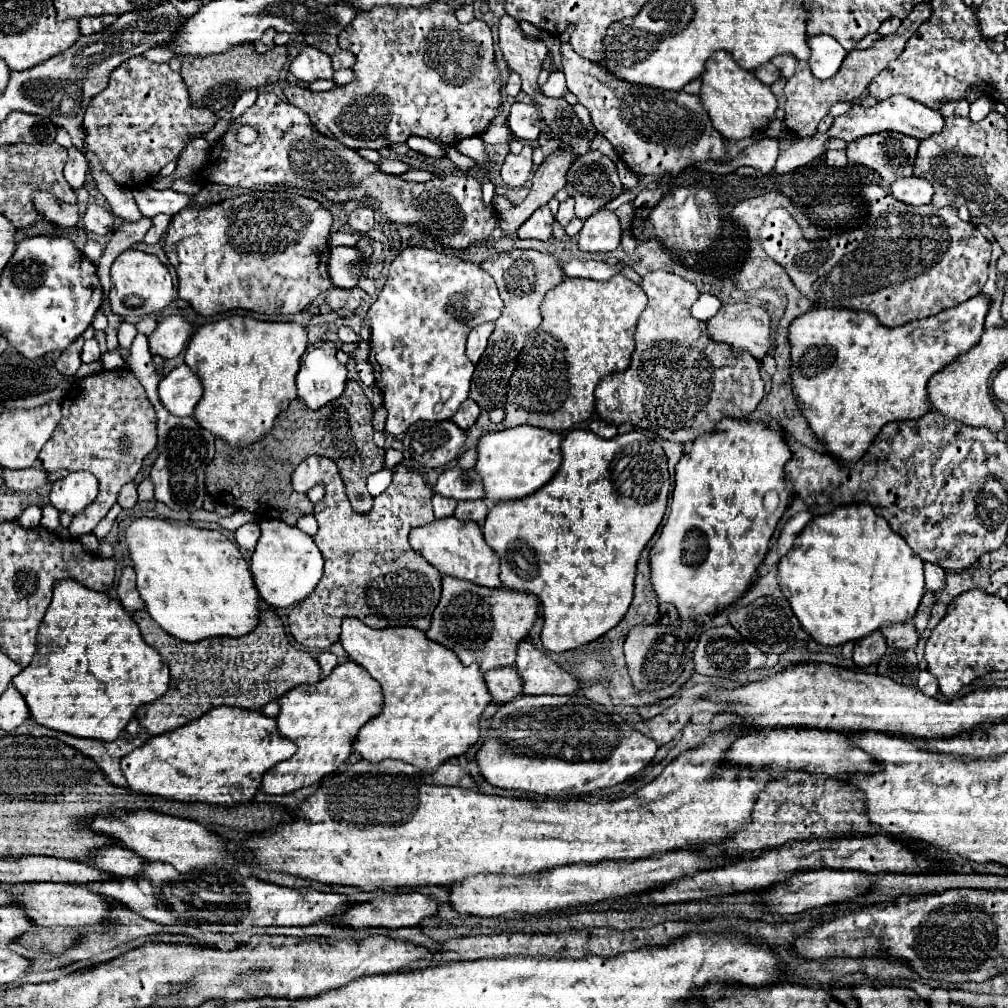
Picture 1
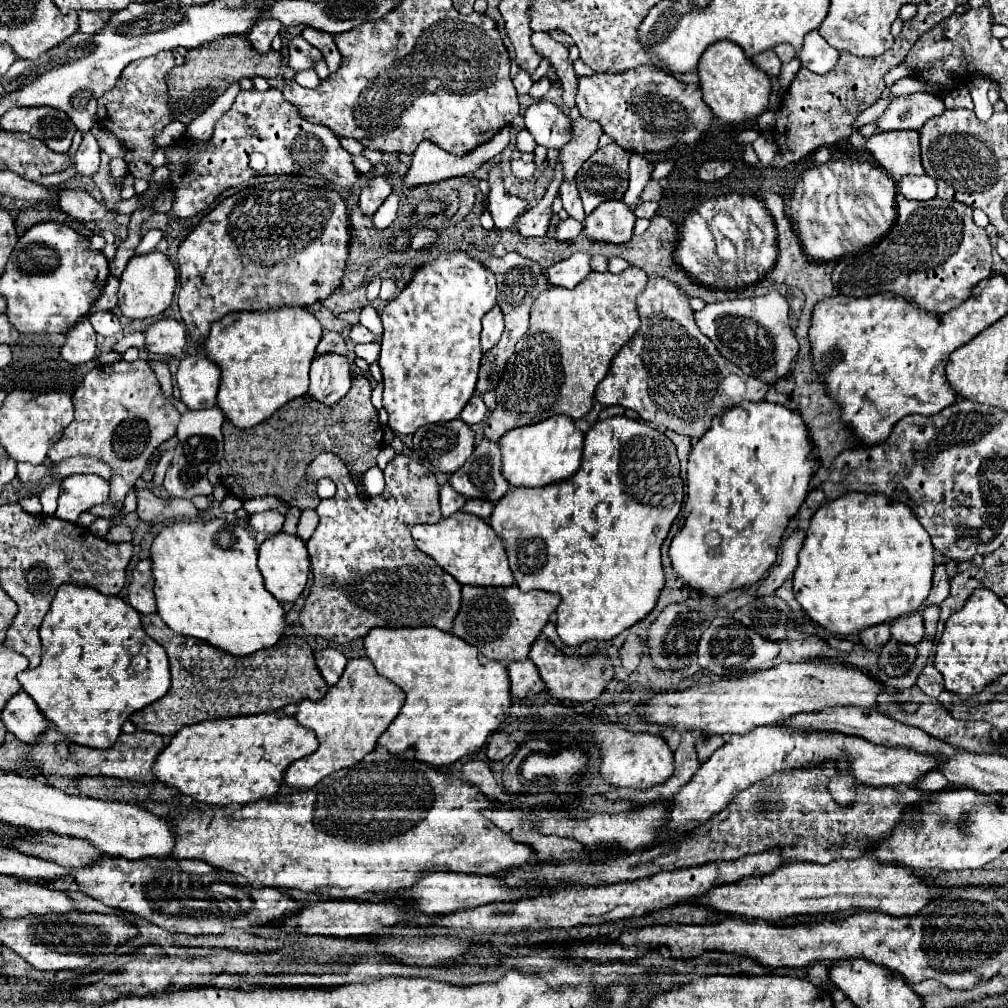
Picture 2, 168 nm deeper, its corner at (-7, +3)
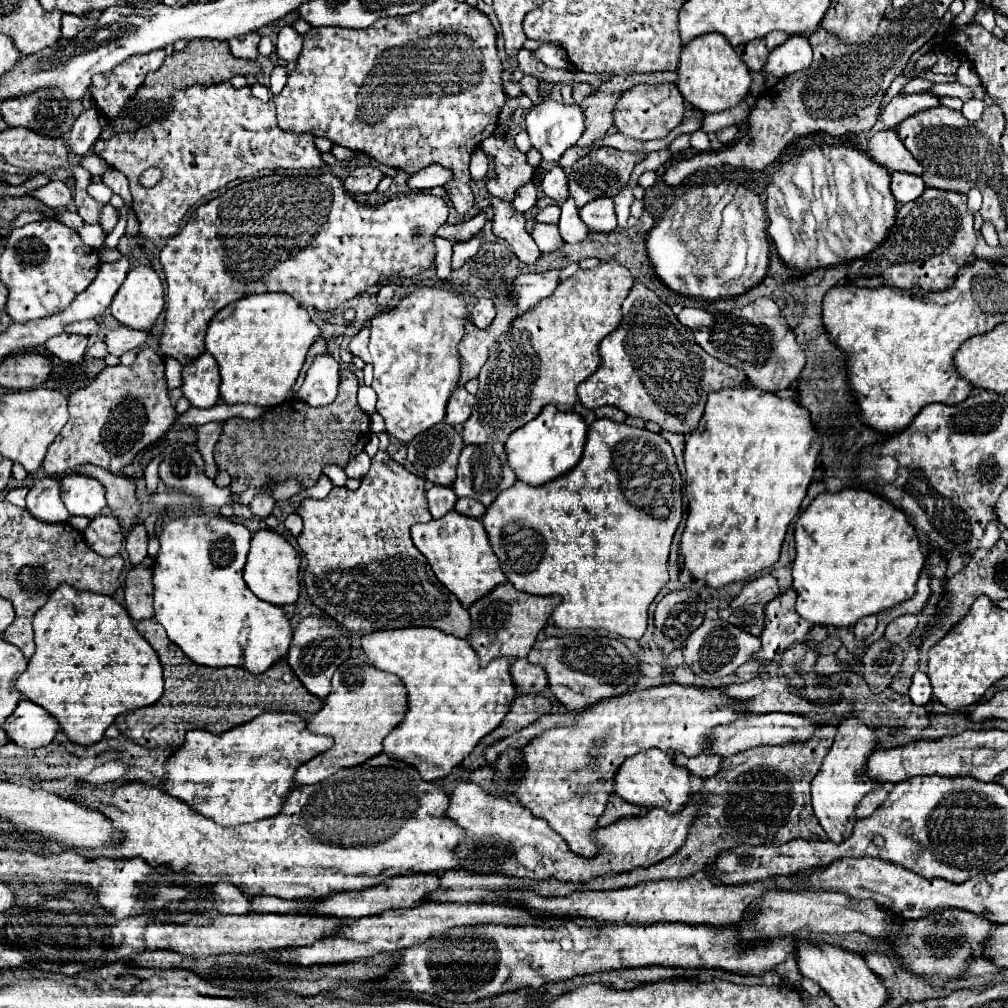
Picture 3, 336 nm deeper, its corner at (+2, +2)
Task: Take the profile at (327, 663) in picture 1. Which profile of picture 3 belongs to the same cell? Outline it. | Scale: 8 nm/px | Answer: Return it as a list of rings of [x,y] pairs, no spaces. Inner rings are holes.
[[[307,616],[303,618],[293,632],[293,642],[287,654],[287,664],[293,670],[293,674],[301,680],[301,684],[317,698],[327,698],[331,690],[331,676],[333,672],[351,656],[351,642],[345,630],[339,626],[331,626],[321,618]]]

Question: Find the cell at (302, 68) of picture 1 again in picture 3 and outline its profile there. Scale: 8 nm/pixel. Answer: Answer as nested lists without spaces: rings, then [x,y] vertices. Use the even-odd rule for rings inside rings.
[[[283,26],[283,28],[279,30],[277,44],[275,44],[275,52],[277,52],[277,56],[283,58],[285,62],[297,60],[299,52],[301,52],[301,36],[295,32],[295,28]]]

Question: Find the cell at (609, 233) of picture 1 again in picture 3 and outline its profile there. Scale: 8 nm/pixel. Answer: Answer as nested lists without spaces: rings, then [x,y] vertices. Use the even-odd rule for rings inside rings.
[[[597,198],[591,200],[587,206],[579,210],[583,222],[591,226],[591,232],[611,232],[617,228],[617,218],[613,210],[611,198]]]

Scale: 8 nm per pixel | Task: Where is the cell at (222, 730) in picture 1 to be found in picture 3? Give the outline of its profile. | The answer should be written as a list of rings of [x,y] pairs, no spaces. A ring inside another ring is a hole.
[[[267,712],[267,714],[259,714],[259,718],[253,718],[253,720],[247,722],[247,724],[235,726],[235,728],[223,732],[221,736],[215,736],[215,734],[205,732],[205,730],[191,730],[191,732],[187,732],[185,744],[183,744],[179,750],[175,750],[173,756],[167,758],[167,762],[163,764],[163,768],[165,768],[165,778],[167,778],[167,780],[165,780],[165,790],[167,790],[171,796],[183,800],[183,802],[185,802],[187,806],[191,806],[195,812],[203,814],[205,818],[211,818],[213,822],[217,822],[217,824],[221,824],[221,826],[235,826],[235,824],[257,822],[259,818],[271,818],[271,816],[275,816],[275,814],[279,812],[279,808],[283,808],[283,802],[287,800],[287,794],[289,794],[289,792],[293,790],[293,786],[295,786],[295,780],[293,780],[293,778],[295,778],[295,770],[297,770],[303,762],[307,762],[307,760],[311,760],[311,758],[323,754],[323,750],[329,750],[329,748],[331,748],[331,738],[313,734],[311,730],[307,730],[307,720],[305,720],[303,716],[299,716],[299,714],[285,714],[285,712]]]

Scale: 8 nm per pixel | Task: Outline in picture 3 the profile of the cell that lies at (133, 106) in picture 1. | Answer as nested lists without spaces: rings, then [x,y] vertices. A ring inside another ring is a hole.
[[[153,50],[151,54],[137,54],[123,60],[115,70],[95,74],[91,82],[91,94],[95,106],[107,116],[117,118],[123,112],[127,100],[143,84],[145,74],[157,70],[165,60],[165,50]]]

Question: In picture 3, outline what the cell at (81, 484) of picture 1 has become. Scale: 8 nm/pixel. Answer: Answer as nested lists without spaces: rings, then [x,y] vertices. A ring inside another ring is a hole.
[[[69,474],[61,478],[61,498],[75,516],[95,518],[107,506],[105,488],[99,480],[85,474]]]

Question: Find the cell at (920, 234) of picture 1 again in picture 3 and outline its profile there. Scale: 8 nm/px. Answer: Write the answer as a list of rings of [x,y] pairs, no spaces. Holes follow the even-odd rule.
[[[927,188],[917,200],[899,208],[897,220],[879,248],[849,264],[847,278],[863,288],[895,286],[905,290],[921,288],[925,292],[945,290],[955,280],[955,274],[975,260],[975,242],[973,214],[967,210],[967,194]]]

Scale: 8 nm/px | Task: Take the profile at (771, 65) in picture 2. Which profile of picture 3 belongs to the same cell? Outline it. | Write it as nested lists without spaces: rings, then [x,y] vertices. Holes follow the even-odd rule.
[[[755,40],[755,42],[747,42],[743,46],[737,46],[735,52],[739,54],[739,58],[745,62],[745,66],[751,70],[751,72],[761,72],[767,56],[769,56],[769,50],[765,46],[765,40]]]

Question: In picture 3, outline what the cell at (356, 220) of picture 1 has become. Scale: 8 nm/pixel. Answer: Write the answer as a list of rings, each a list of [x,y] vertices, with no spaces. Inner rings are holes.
[[[361,166],[355,168],[347,178],[345,178],[345,188],[351,194],[371,194],[377,184],[381,182],[383,172],[373,166]]]

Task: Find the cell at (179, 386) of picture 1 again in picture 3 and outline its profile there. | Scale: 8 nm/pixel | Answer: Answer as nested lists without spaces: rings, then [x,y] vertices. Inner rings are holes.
[[[205,352],[195,362],[183,368],[183,396],[195,408],[215,406],[219,400],[219,366],[215,358]]]

